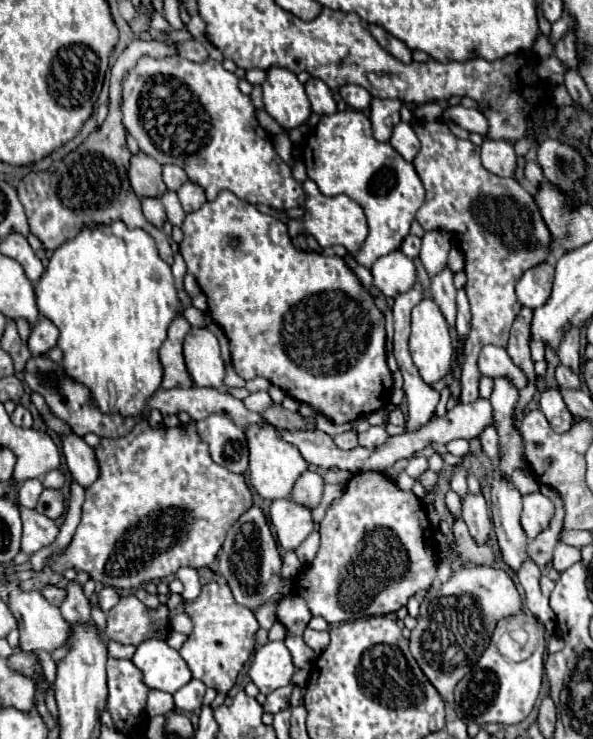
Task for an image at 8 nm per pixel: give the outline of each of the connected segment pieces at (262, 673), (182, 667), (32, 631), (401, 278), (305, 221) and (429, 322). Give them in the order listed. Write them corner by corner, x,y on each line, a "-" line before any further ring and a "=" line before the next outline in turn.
268,641
262,645
254,653
248,675
264,695
288,685
294,675
294,663
284,641
=
148,639
138,645
132,663
142,671
148,689
176,693
192,679
186,661
166,641
=
8,583
8,597
10,597
10,609
14,617
18,619
20,629
20,649
24,651
36,651
42,649
46,653
52,653
58,647
64,647
70,637
70,625
60,615
60,609
56,605
50,605
40,591
20,591
20,583
=
398,249
378,259
372,265
372,275
374,287
378,287
386,297
396,297
416,285
414,263
=
312,179
304,181
304,193
306,193
306,203
304,203
304,215
300,219
290,219
288,221
288,231
292,237
296,235
312,235
320,247
330,247
330,245
344,245
350,253
358,251
360,245
364,243
368,235
368,225
366,225
366,215
360,209
358,203
348,199
348,195
334,195
334,197
324,197
320,195
316,183
=
430,297
422,299
412,309
412,333
410,333
408,349
410,349
410,355
412,355
412,361
414,361
416,369
420,371
420,377
428,385
432,385
438,379
442,379
452,367
452,355
456,355
456,349
452,345
450,329
448,329
448,323
446,323
442,311
438,309
438,305

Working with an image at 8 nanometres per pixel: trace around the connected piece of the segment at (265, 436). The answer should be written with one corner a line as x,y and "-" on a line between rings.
268,421
260,423
260,427
246,427
244,429
248,439
248,451
250,451
250,483
252,487
264,497
264,499
290,499
290,491
296,483
296,479
308,469
308,463
292,447
292,443
284,443
280,439
280,431
272,427

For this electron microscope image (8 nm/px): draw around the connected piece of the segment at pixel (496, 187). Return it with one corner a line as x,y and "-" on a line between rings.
412,121
410,123
414,133
418,135
422,149
414,159
414,169
420,175
424,189
426,189
426,201
416,213
416,221
424,227
424,231
432,229
442,229
448,231
456,237
458,249
464,253
466,259
466,293
470,299
470,309
472,309
472,329
468,335
468,343
464,345
464,365
462,365
462,403
472,403
480,397
478,393
478,383
482,379
476,359
480,355
480,349
484,345
498,345
506,347
508,345
508,335
510,327
520,311
520,303
516,299
514,287
520,279
520,275
540,263
544,263
550,257
550,243
552,235
540,215
540,209
530,193
522,189
522,185
516,179
504,179
498,177
490,171
486,171
480,163
480,147
476,147
472,141
464,141
452,135
448,125
444,121
434,121
434,123
424,123
424,121

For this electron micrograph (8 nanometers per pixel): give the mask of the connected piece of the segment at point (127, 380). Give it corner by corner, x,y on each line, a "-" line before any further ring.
112,221
108,225
98,225
94,229
82,229
74,239
64,241
58,249
54,249
50,263
46,267
46,273
38,279
36,287
36,303
38,303
38,311
40,315
44,315
46,319
50,319
58,329
60,329
60,339
58,339
58,347
64,351
64,369
66,373
80,381
82,385
86,385
96,401
96,405
100,407
100,411
104,413
120,413
124,417
128,415
142,415
146,409
146,401
148,397
160,387
162,381
162,365
158,359
158,349
166,339
166,329
172,323
174,317
180,315
178,311
178,297
176,297
176,289
174,289
174,277
172,277
172,269
170,265
158,255
156,243
154,239
144,231
144,229
128,229
122,221

